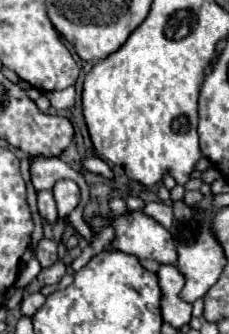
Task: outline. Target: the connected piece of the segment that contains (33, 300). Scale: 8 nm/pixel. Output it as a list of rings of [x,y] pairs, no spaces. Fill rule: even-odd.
[[[34,292],[34,294],[26,296],[21,301],[21,314],[28,317],[34,316],[44,302],[46,302],[46,296],[42,292]]]

